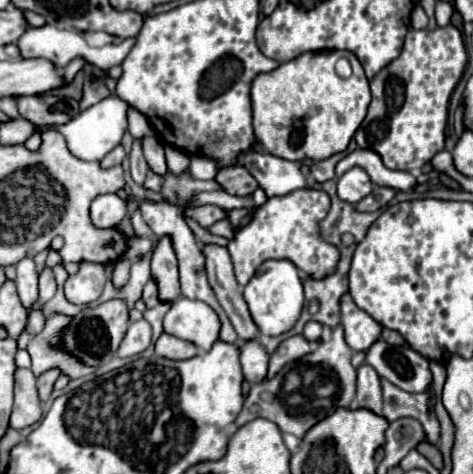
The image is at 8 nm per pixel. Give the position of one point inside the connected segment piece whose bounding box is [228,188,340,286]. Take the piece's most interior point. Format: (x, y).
(286, 227)

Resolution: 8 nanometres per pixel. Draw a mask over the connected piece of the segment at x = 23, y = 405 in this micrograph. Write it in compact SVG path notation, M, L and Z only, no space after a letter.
M18 368L10 426L20 430L26 426L32 426L40 418L42 418L42 408L40 408L38 390L36 390L36 376L32 374L30 368Z

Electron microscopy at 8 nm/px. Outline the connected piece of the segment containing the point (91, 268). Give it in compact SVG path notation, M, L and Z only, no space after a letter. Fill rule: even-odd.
M82 262L78 274L66 280L64 292L72 304L90 304L98 300L106 282L106 272L102 264L96 262Z

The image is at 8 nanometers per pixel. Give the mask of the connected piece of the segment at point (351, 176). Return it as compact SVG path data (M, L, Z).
M352 168L338 178L338 198L350 204L360 202L372 192L372 182L362 168Z

